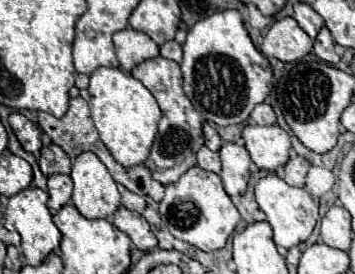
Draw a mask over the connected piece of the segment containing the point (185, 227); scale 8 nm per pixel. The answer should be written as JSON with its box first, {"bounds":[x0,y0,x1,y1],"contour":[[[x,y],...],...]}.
{"bounds":[159,167,239,251],"contour":[[[191,167],[179,181],[165,187],[165,197],[159,203],[159,215],[169,233],[201,251],[221,249],[227,237],[239,223],[239,211],[223,189],[219,175],[203,171],[201,167]]]}

